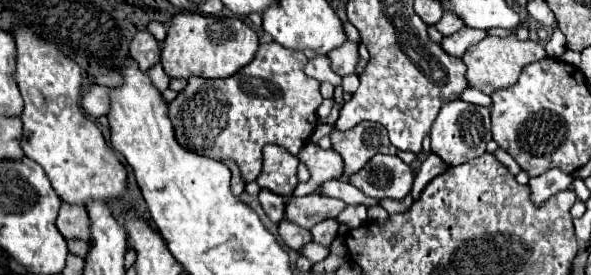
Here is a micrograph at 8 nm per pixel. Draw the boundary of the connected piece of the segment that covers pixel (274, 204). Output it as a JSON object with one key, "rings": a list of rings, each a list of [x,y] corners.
{"rings":[[[263,188],[263,190],[259,192],[259,202],[261,202],[265,214],[267,214],[275,224],[279,224],[279,222],[285,218],[285,214],[283,214],[283,210],[285,210],[285,198],[279,198],[279,196],[273,194],[271,190],[265,190],[265,188]]]}

